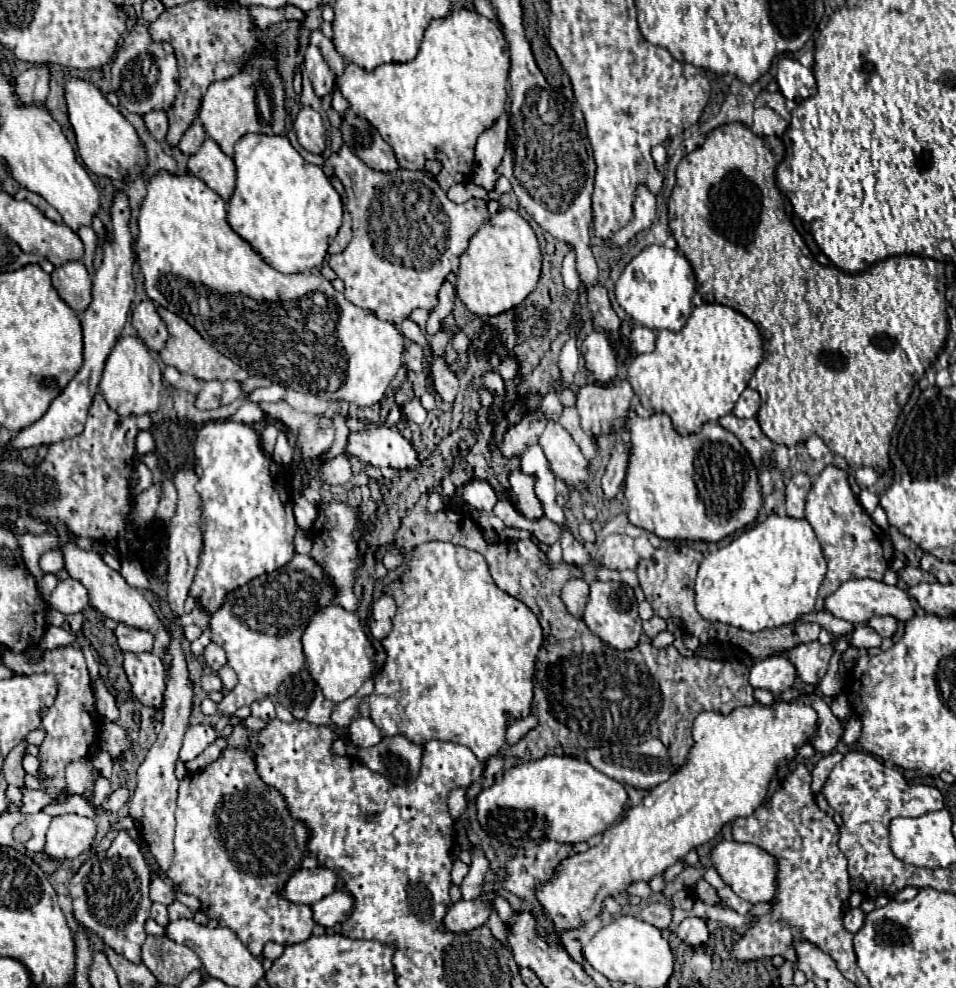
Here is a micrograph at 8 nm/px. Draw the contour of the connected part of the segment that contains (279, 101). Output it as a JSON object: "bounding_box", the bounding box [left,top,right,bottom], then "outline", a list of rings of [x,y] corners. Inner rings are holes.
{"bounding_box":[198,53,284,157],"outline":[[[254,53],[242,73],[212,83],[202,99],[198,119],[210,139],[214,139],[220,149],[232,157],[234,143],[246,133],[264,133],[264,135],[282,135],[284,133],[284,85],[280,73],[276,69],[276,61],[264,57],[262,53]],[[268,79],[274,79],[272,83]],[[266,89],[270,93],[266,93]]]}

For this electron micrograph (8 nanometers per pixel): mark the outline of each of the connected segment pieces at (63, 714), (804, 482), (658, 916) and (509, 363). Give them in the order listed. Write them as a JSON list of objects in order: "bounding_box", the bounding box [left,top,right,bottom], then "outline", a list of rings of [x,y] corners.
[{"bounding_box":[2,645,100,803],"outline":[[[36,645],[28,647],[26,651],[12,651],[6,649],[2,653],[2,663],[14,673],[14,675],[30,675],[30,673],[42,673],[50,671],[56,675],[58,683],[62,683],[62,691],[56,697],[56,703],[48,709],[48,713],[42,717],[40,729],[46,731],[46,739],[42,745],[38,745],[38,761],[40,761],[40,787],[44,793],[48,793],[54,801],[64,803],[66,801],[66,765],[72,761],[80,761],[86,755],[92,753],[92,725],[100,725],[100,715],[96,711],[96,699],[88,675],[88,667],[84,661],[84,655],[78,647],[66,645],[58,649],[46,649],[42,651],[40,661],[30,661],[32,653],[38,651]]]},{"bounding_box":[786,473,810,519],"outline":[[[806,473],[792,475],[790,483],[786,485],[786,511],[790,517],[802,519],[804,517],[804,501],[810,489],[810,477]]]},{"bounding_box":[640,903,672,929],"outline":[[[652,903],[652,905],[646,905],[640,911],[640,917],[646,923],[650,923],[650,925],[654,925],[658,929],[666,929],[668,923],[670,923],[670,919],[672,919],[672,911],[670,911],[670,907],[666,907],[662,903]]]},{"bounding_box":[496,357,518,379],"outline":[[[502,357],[496,369],[504,379],[514,379],[518,375],[518,363],[514,359],[508,359],[508,357]]]}]

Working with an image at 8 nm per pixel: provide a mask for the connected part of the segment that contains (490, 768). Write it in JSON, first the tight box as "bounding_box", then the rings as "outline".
{"bounding_box":[483,751,504,777],"outline":[[[500,751],[500,753],[498,753],[498,757],[494,757],[494,759],[490,759],[490,761],[486,763],[483,776],[494,777],[496,773],[500,773],[500,771],[502,771],[502,759],[504,759],[504,751]]]}

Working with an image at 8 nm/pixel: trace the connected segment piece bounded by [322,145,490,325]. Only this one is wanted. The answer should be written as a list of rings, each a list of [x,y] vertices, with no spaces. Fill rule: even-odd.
[[[342,145],[342,149],[336,155],[330,155],[324,163],[324,173],[334,173],[348,197],[348,211],[352,215],[352,241],[348,247],[332,255],[328,265],[334,269],[334,273],[344,281],[346,285],[346,299],[362,309],[374,311],[380,319],[392,321],[394,325],[400,325],[408,315],[418,309],[434,309],[438,305],[438,289],[446,281],[448,273],[458,271],[458,257],[468,247],[470,237],[480,229],[480,225],[488,219],[486,201],[482,199],[470,199],[466,203],[452,203],[446,197],[446,191],[438,185],[436,175],[438,171],[430,169],[396,169],[390,173],[374,171],[366,167],[348,147]]]

